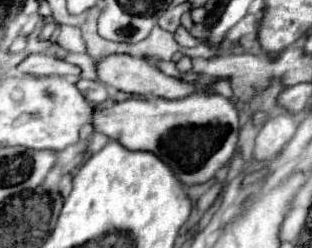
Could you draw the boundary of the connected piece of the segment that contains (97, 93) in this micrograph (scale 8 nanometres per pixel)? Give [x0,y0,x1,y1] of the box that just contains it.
[76,80,108,104]

